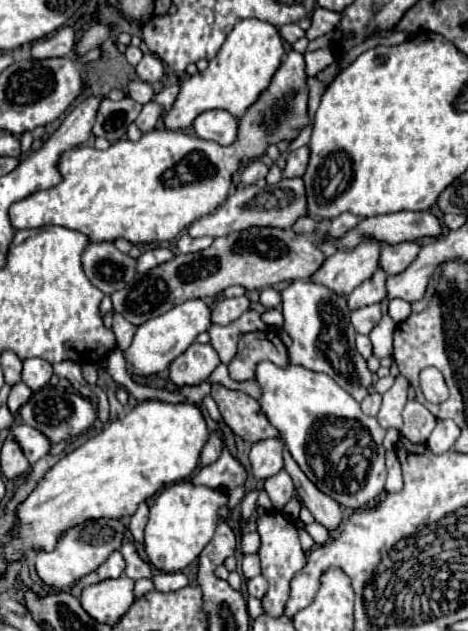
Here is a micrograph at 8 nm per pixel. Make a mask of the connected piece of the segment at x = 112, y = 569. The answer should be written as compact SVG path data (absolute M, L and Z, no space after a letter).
M119 550L111 552L109 558L107 558L97 570L93 570L91 574L87 574L85 578L81 578L81 580L75 584L73 594L79 594L83 586L89 586L89 584L95 584L95 582L101 582L101 580L107 580L107 578L119 578L119 576L125 572L125 566L127 566L127 562L125 562L123 554L121 554Z

